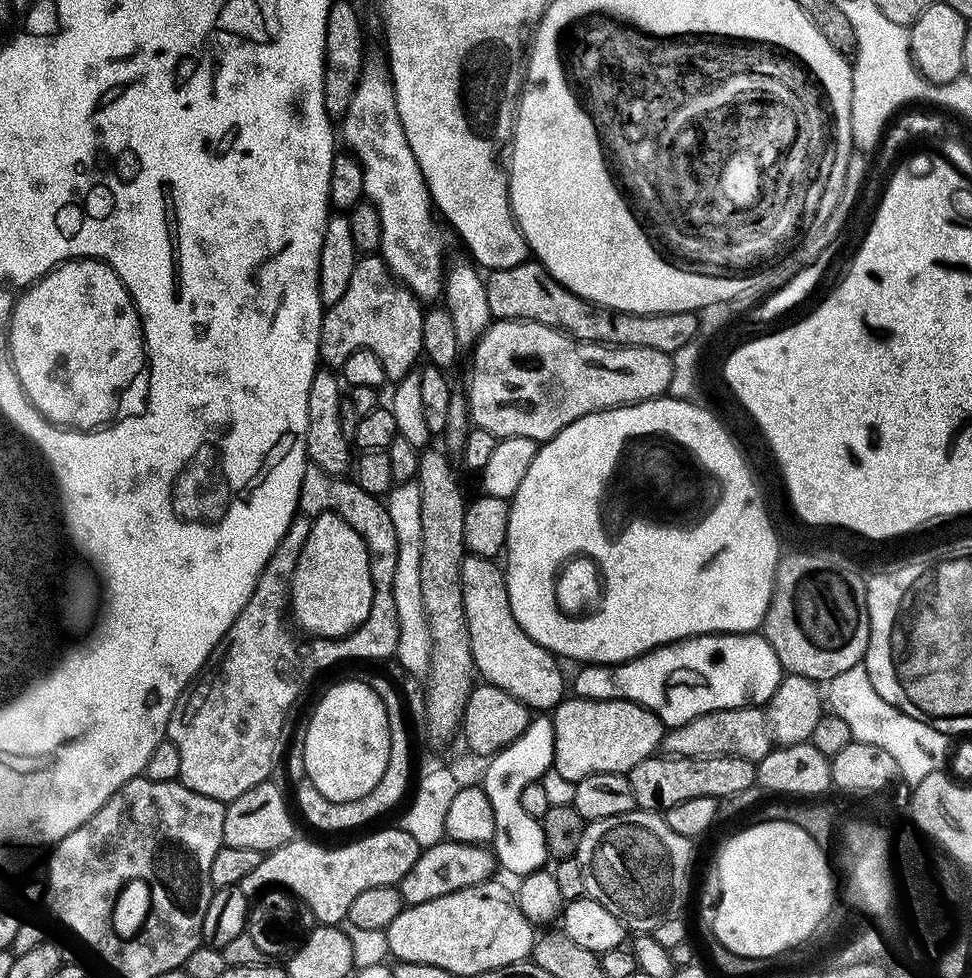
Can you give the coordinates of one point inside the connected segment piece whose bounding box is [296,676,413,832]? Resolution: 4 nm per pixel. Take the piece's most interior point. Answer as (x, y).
(319, 812)

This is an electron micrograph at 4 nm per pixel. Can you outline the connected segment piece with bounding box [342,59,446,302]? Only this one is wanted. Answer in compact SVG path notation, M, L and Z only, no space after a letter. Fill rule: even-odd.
M369 59L364 65L364 72L354 94L354 102L350 102L350 110L344 116L342 140L349 144L351 155L360 161L364 171L364 194L378 210L382 218L382 242L379 255L387 262L392 275L405 284L416 295L417 300L427 302L441 295L446 275L444 264L444 236L436 225L437 213L434 211L432 196L424 181L422 170L414 158L414 150L410 150L410 142L406 142L404 127L398 114L396 92L392 88L392 73L383 59Z

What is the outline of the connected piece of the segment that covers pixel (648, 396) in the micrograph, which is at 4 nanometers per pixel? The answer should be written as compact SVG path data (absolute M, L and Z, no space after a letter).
M501 320L489 324L480 339L476 341L472 352L472 365L468 368L468 392L466 399L468 402L468 415L471 423L482 430L490 430L497 438L505 436L517 436L518 438L530 438L537 442L543 442L554 438L570 422L582 418L591 412L600 412L603 408L618 408L622 404L641 404L644 400L654 400L663 397L670 386L672 377L672 358L669 353L662 350L646 350L645 348L617 348L607 344L585 344L583 340L574 340L571 336L566 336L554 328L547 328L538 322L529 320Z

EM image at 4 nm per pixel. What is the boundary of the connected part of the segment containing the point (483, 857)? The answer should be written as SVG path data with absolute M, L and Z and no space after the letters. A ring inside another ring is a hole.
M444 838L440 843L425 847L421 851L418 862L410 866L408 873L400 879L398 887L405 905L421 904L491 880L495 873L492 871L497 871L497 868L496 853L491 847L473 846Z

